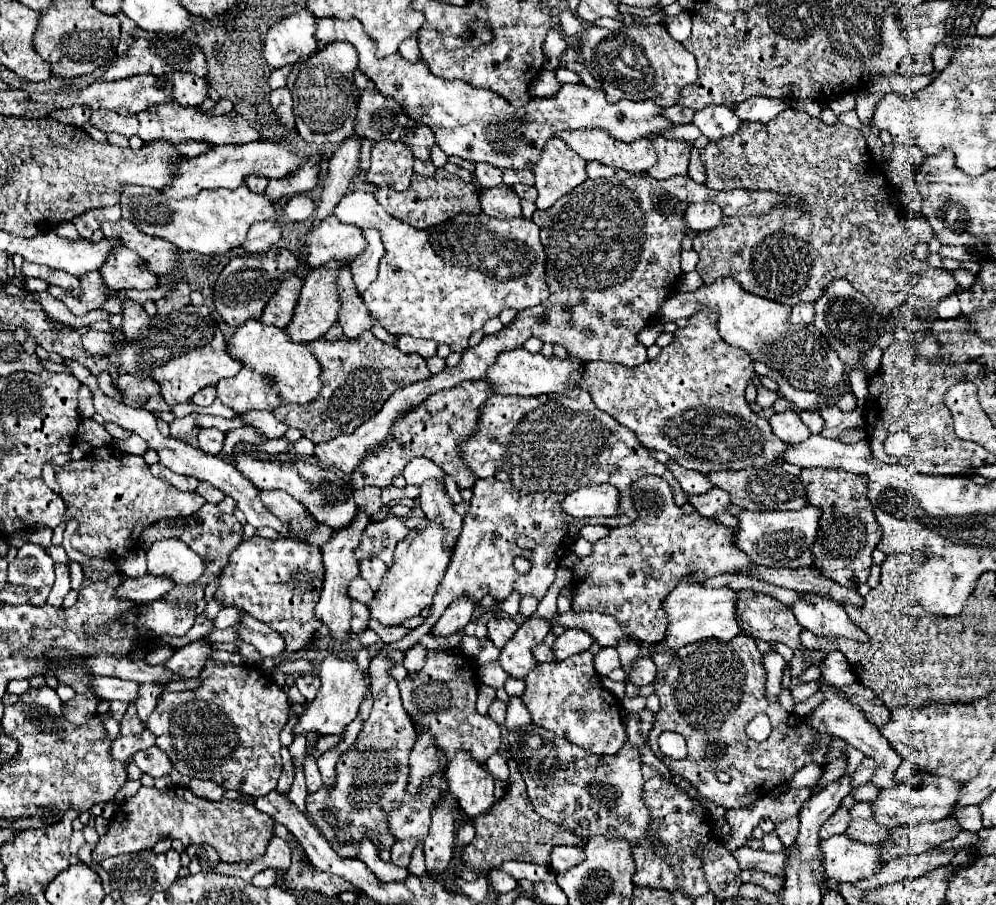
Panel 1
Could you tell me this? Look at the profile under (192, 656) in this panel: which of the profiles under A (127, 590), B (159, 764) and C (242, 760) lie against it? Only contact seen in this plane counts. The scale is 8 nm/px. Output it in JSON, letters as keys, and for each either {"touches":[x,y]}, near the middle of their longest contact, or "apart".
{"A":"apart","B":"apart","C":{"touches":[202,667]}}

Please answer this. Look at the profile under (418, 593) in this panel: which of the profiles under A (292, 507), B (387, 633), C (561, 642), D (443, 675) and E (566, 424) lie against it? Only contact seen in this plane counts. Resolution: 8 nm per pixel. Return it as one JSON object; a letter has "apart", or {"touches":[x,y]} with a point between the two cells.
{"A":"apart","B":{"touches":[386,624]},"C":"apart","D":"apart","E":{"touches":[439,584]}}

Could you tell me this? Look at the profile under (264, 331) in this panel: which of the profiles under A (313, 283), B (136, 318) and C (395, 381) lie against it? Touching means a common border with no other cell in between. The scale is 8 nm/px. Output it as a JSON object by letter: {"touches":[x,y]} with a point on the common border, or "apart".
{"A":{"touches":[290,338]},"B":"apart","C":{"touches":[320,382]}}

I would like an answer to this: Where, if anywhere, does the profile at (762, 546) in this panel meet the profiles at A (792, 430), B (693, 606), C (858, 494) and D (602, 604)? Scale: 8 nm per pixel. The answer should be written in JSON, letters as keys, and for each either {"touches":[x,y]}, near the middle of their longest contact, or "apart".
{"A":"apart","B":"apart","C":{"touches":[816,531]},"D":{"touches":[740,549]}}

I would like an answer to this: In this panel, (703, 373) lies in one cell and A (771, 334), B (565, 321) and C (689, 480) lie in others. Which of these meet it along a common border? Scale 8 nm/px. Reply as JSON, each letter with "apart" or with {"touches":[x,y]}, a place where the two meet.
{"A":{"touches":[718,330]},"B":{"touches":[616,362]},"C":{"touches":[685,468]}}

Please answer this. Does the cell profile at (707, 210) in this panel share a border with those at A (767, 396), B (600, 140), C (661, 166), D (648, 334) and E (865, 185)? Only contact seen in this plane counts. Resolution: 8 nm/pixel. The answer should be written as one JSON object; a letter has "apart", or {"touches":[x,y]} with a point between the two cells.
{"A":"apart","B":"apart","C":"apart","D":"apart","E":{"touches":[712,227]}}

